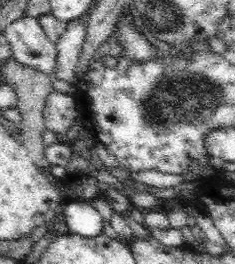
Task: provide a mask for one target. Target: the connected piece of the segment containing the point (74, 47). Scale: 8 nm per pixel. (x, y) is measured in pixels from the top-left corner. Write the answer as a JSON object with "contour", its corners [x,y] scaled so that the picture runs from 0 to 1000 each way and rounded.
{"contour":[[[319,68],[277,91],[277,114],[238,159],[247,189],[243,250],[226,299],[272,303],[294,318],[328,322],[319,265],[345,197],[345,174],[366,136],[366,87],[357,68]]]}

